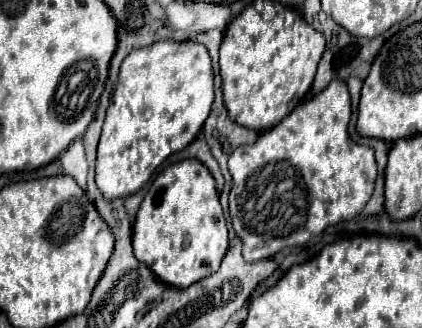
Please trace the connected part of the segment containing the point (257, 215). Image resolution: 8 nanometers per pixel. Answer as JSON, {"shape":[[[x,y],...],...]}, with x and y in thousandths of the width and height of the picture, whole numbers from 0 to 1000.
{"shape":[[[784,247],[756,290],[704,320],[661,381],[618,405],[600,442],[557,454],[543,479],[552,570],[543,588],[543,655],[557,710],[576,735],[576,784],[614,796],[647,784],[675,753],[718,747],[770,692],[846,662],[874,613],[889,564],[884,454],[841,442],[827,424],[822,381],[832,363],[832,302],[813,247]]]}

